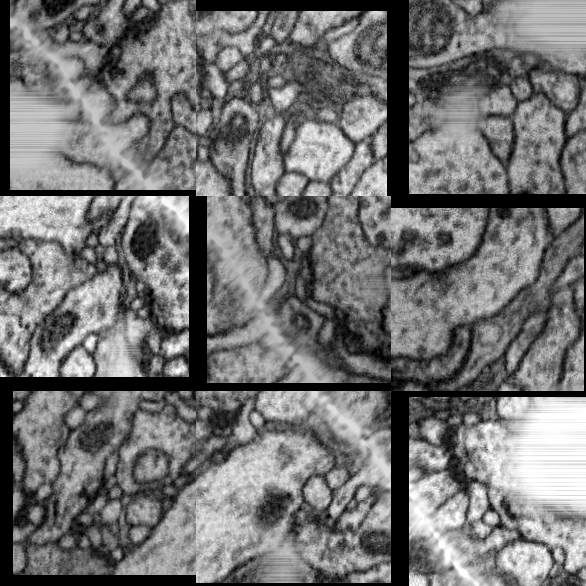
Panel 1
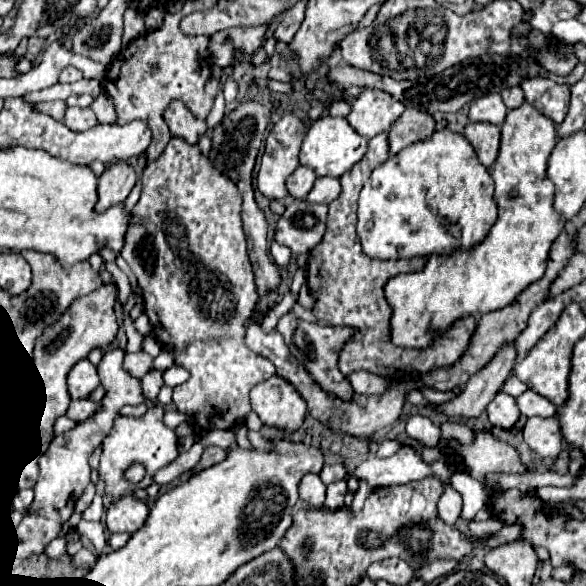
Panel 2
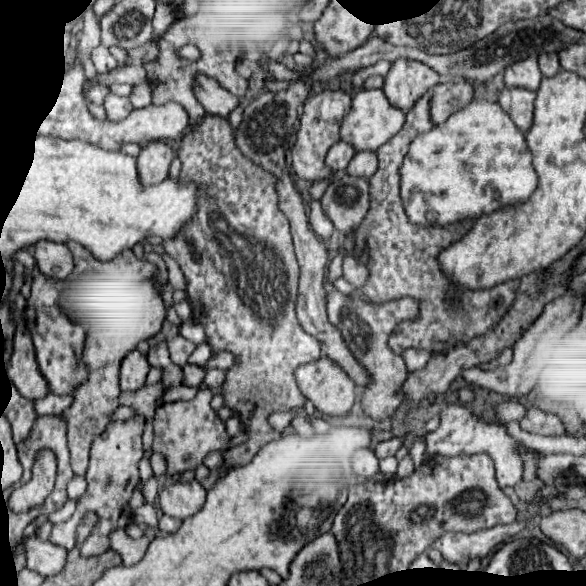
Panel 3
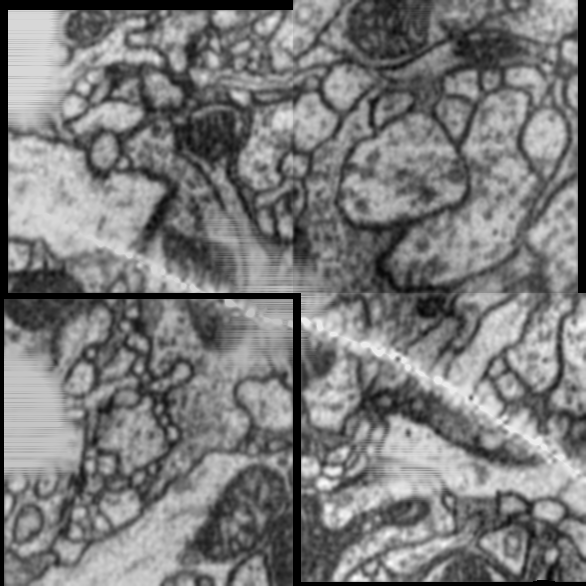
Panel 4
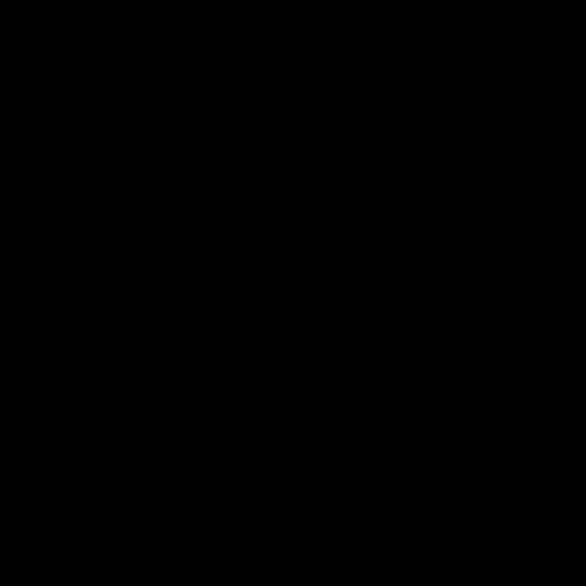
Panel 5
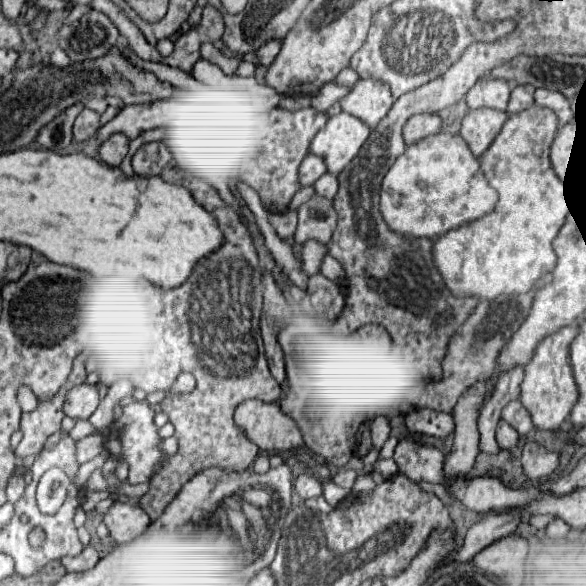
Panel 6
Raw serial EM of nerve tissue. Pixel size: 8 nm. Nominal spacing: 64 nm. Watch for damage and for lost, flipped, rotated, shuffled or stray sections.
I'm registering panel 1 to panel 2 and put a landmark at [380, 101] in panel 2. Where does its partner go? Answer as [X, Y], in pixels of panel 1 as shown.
[370, 104]

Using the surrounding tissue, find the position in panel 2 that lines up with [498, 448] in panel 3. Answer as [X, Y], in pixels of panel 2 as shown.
[445, 479]

